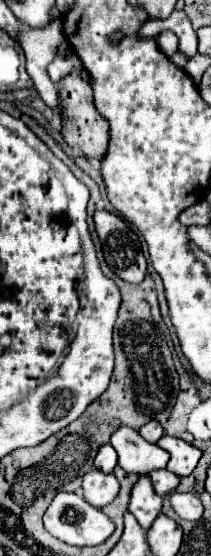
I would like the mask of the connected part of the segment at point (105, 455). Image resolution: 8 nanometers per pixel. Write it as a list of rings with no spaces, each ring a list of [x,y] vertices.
[[[104,444],[104,446],[98,450],[94,464],[96,464],[98,470],[112,474],[112,470],[114,470],[114,466],[116,466],[116,452],[114,452],[114,448],[112,448],[110,444]]]

